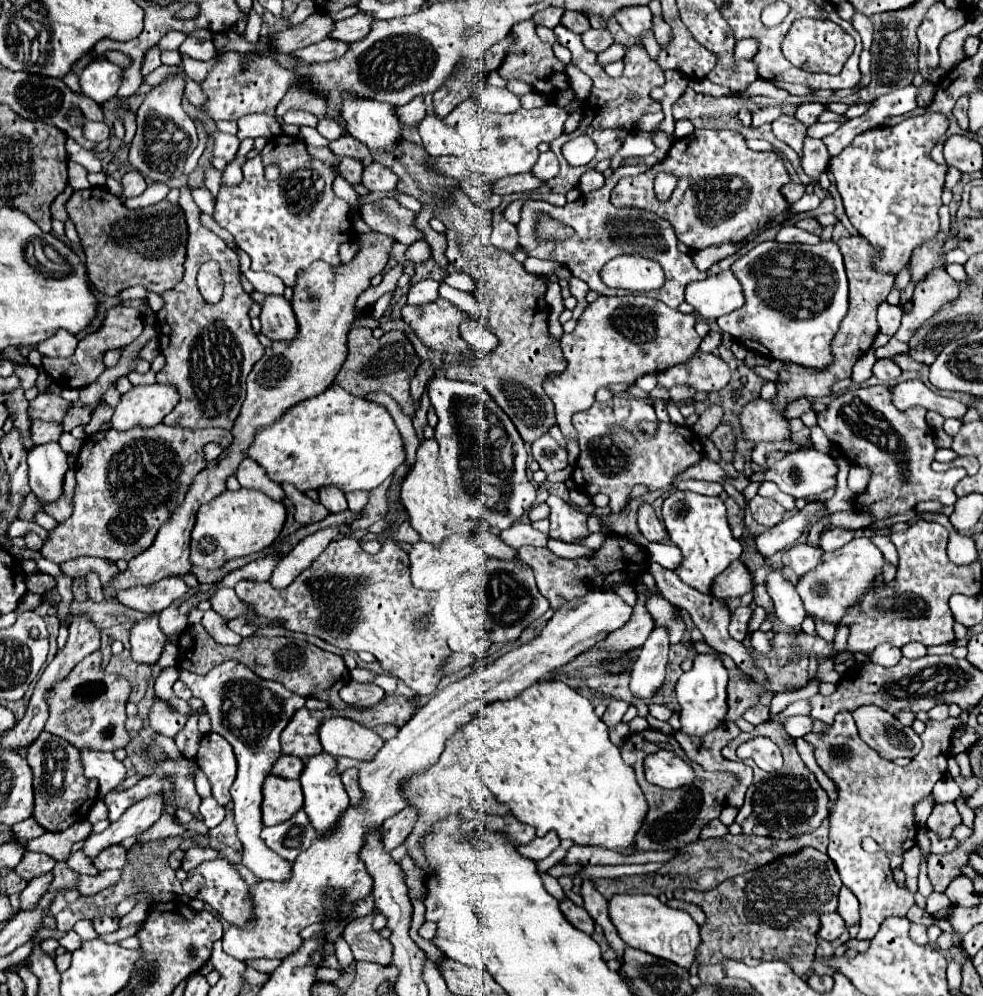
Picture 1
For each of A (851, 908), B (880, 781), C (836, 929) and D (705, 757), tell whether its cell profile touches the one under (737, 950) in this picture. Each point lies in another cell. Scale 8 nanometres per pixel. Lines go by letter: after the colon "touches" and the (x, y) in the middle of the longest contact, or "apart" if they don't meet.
A: touches (838, 897)
B: touches (835, 867)
C: touches (820, 918)
D: apart

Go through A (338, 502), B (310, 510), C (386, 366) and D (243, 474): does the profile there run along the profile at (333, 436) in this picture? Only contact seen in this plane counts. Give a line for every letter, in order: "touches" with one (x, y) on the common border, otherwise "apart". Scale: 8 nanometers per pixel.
A: touches (333, 486)
B: touches (294, 486)
C: touches (349, 391)
D: touches (266, 473)

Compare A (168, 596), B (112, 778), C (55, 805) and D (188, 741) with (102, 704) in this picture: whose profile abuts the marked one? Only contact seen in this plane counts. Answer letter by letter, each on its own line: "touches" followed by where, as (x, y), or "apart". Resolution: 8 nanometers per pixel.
A: apart
B: touches (94, 749)
C: touches (61, 737)
D: apart

